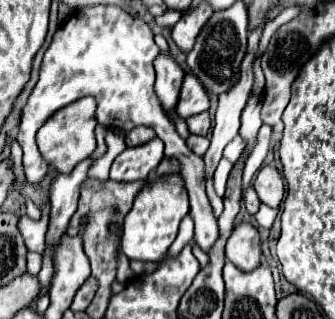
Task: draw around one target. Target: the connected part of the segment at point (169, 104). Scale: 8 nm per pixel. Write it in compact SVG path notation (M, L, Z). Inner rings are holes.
M160 54L154 60L154 68L156 68L156 94L158 94L160 102L162 102L164 112L170 114L170 112L176 110L184 72L170 54L168 56Z

